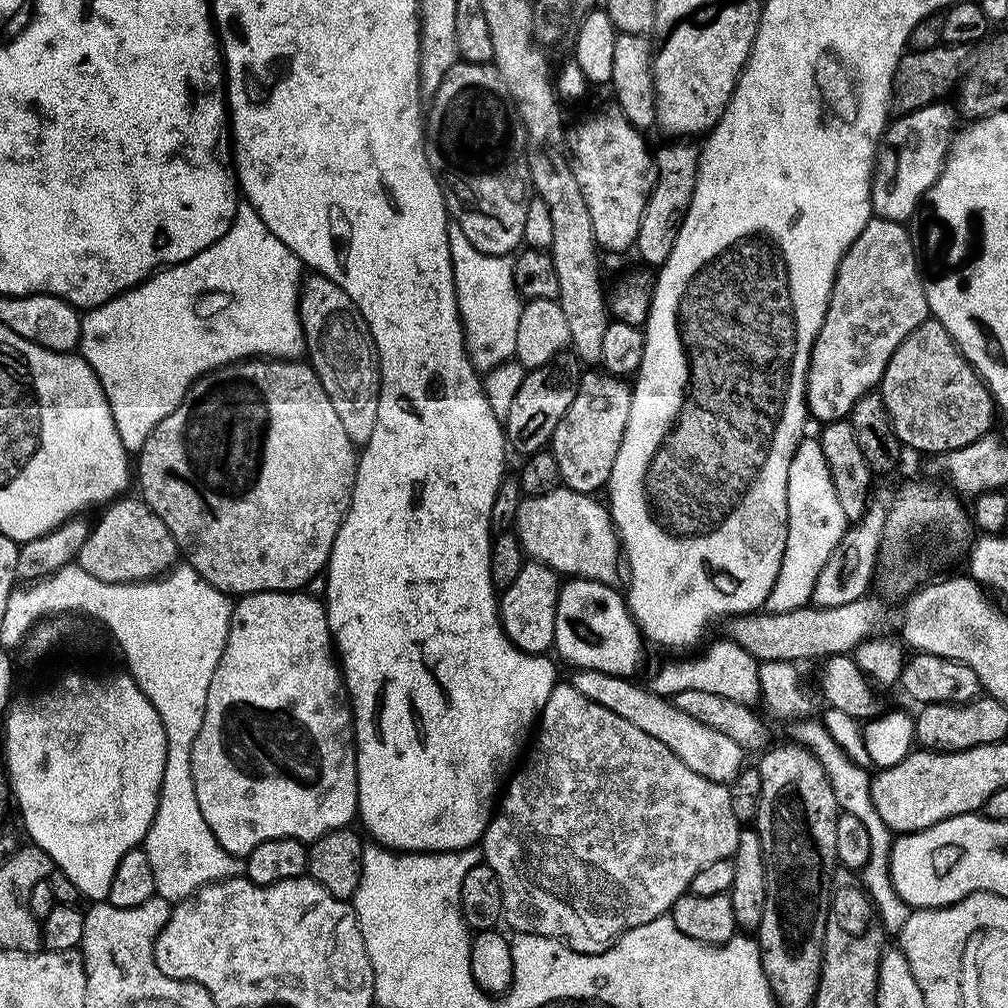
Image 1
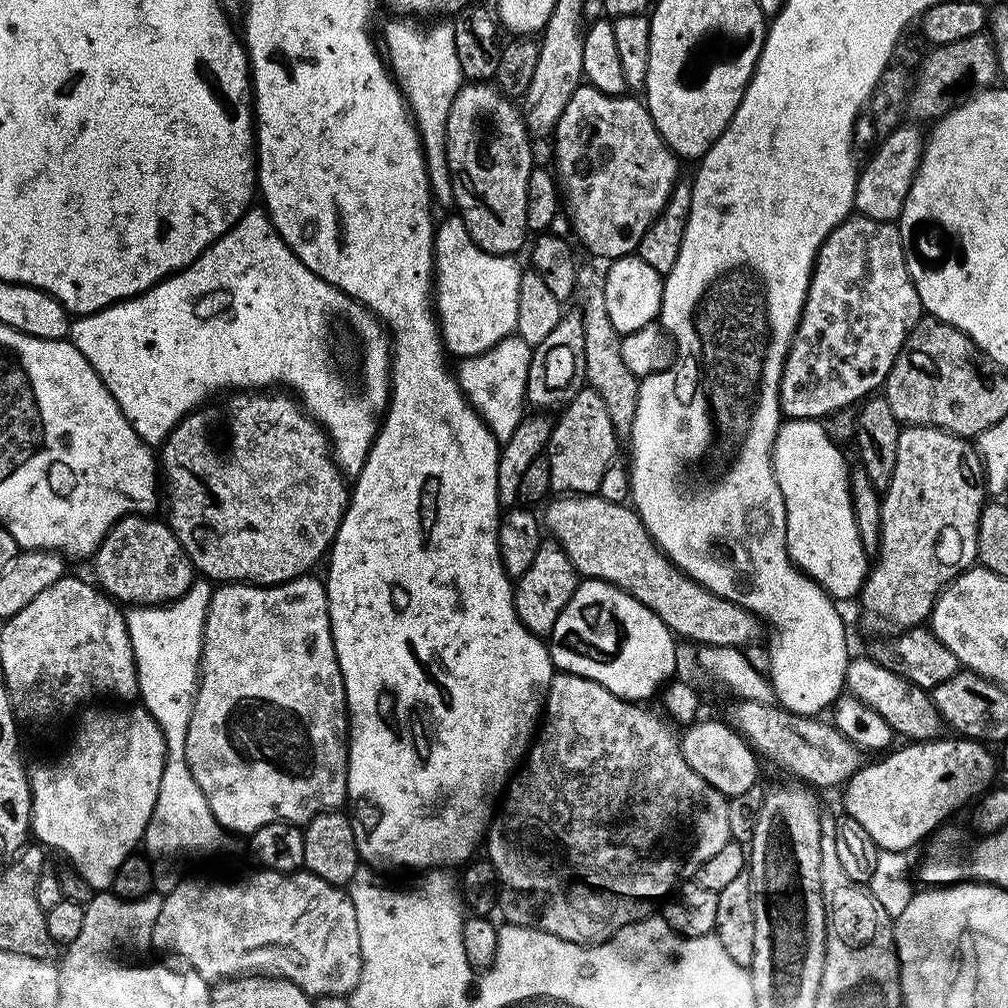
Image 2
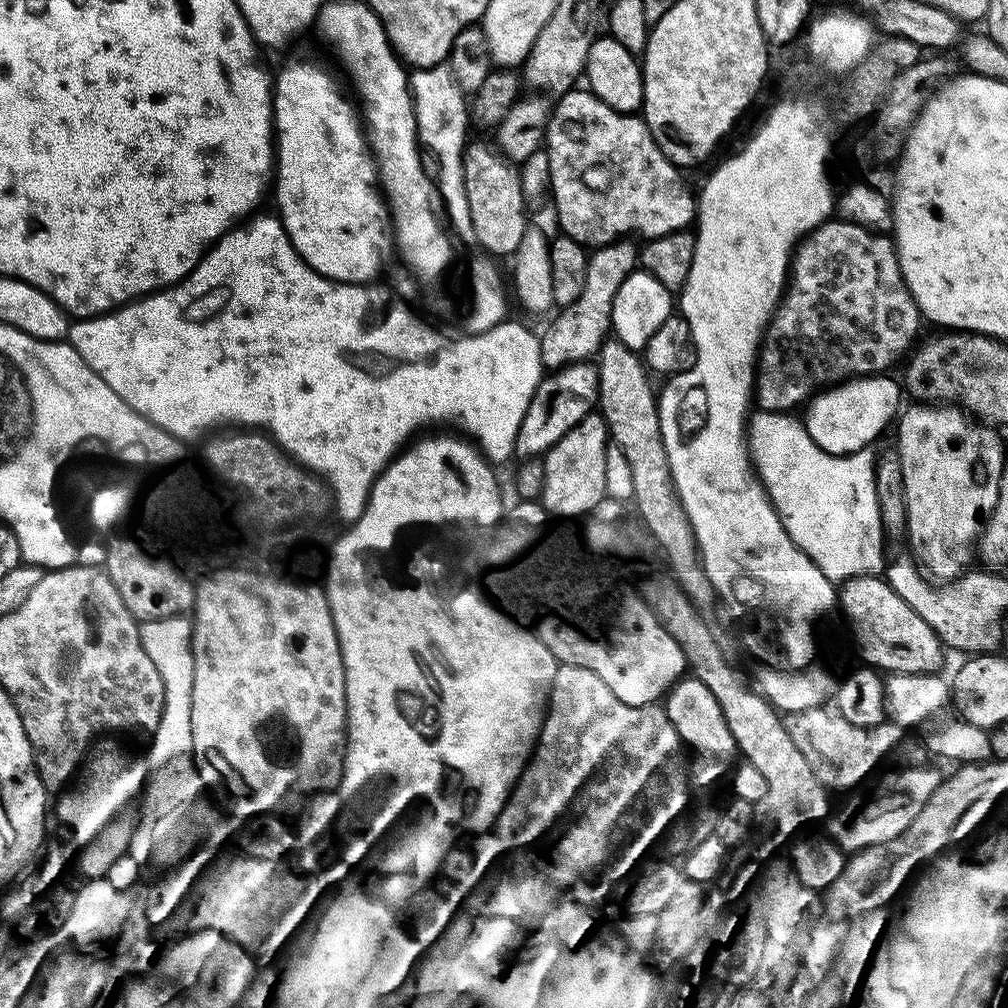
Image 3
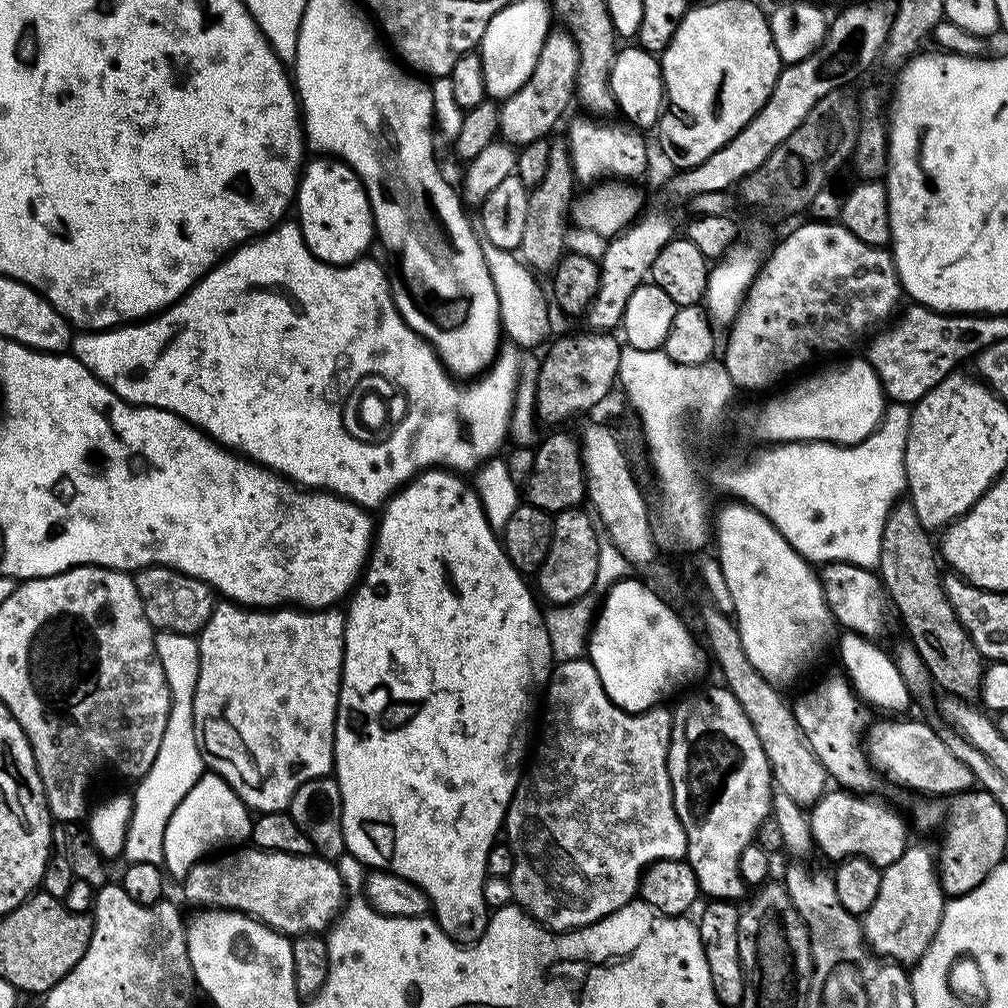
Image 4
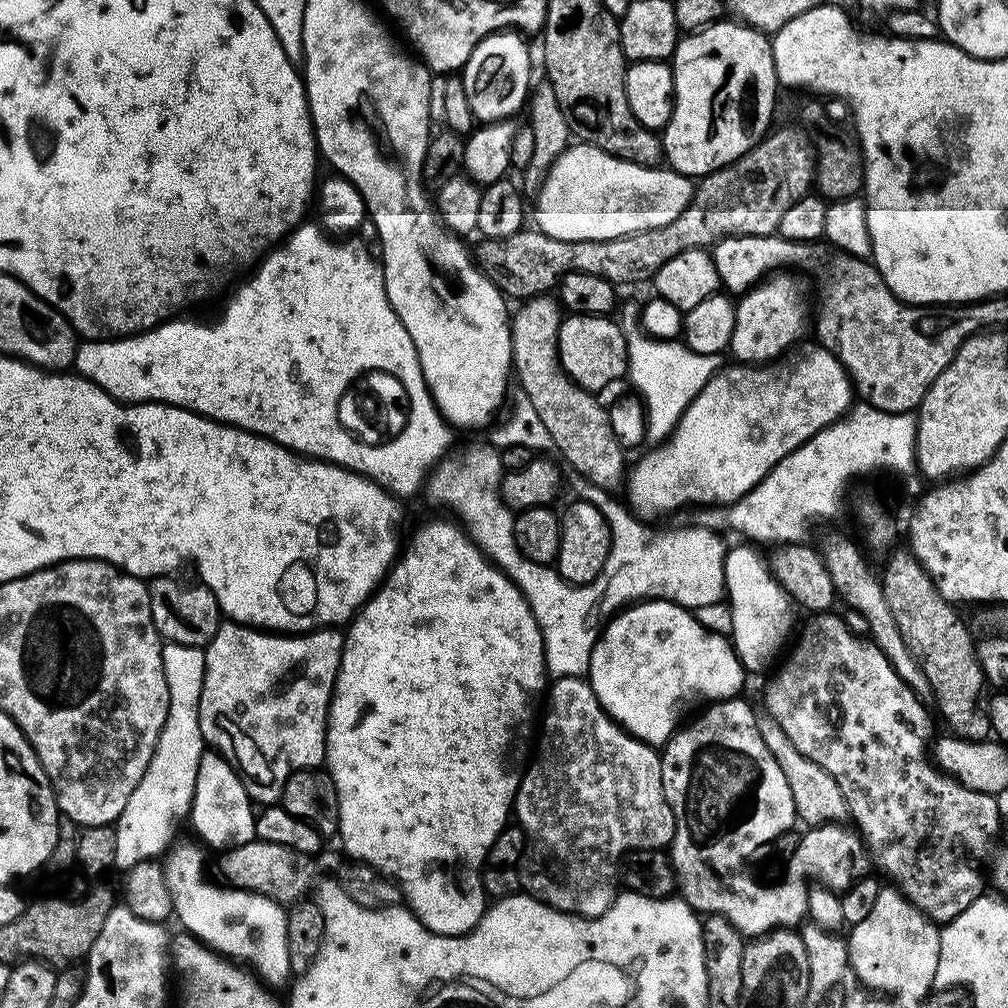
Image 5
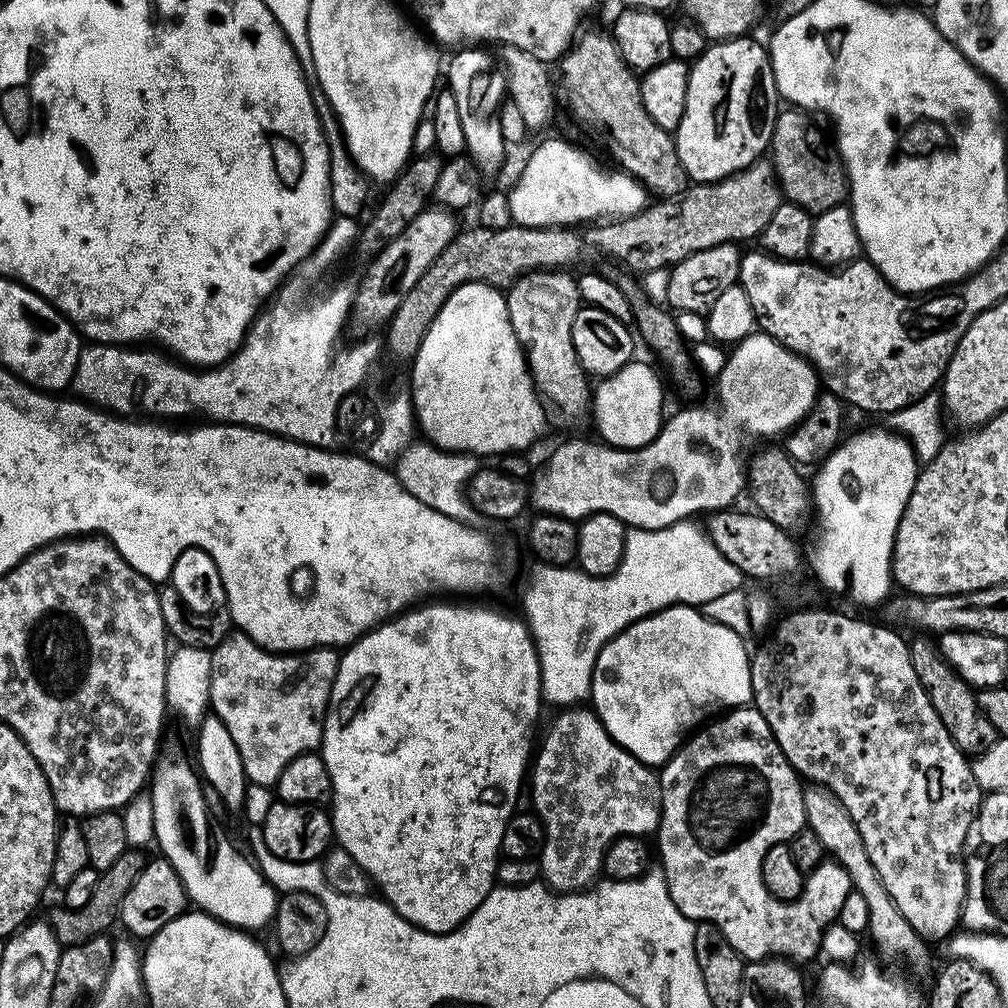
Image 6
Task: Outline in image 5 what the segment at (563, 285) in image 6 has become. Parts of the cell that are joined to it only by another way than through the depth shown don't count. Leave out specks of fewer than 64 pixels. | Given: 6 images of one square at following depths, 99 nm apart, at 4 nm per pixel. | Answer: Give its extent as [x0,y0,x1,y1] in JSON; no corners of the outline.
[510,295,626,488]

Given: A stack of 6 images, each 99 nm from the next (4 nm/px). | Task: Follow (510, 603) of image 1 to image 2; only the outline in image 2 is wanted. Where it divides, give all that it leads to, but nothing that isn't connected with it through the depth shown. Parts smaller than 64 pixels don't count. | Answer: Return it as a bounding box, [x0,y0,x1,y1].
[514,538,577,637]

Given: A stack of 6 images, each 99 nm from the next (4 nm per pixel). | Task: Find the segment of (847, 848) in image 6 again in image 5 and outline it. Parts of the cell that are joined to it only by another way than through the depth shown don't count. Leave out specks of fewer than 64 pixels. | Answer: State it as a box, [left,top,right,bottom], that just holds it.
[759,715,849,826]

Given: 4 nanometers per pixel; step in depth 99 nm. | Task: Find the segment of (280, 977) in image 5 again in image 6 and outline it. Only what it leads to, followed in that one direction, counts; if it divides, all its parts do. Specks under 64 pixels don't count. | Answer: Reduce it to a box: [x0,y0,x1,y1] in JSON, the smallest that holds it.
[148,748,278,932]

